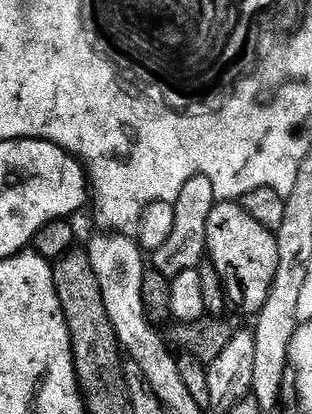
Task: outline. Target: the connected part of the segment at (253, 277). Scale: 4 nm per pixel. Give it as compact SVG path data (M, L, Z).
M217 203L213 207L213 213L208 221L208 248L207 256L212 257L216 264L216 271L220 275L227 295L233 302L240 304L240 309L244 313L258 315L263 311L264 304L267 303L268 296L275 283L276 272L279 269L279 243L277 234L271 229L262 227L258 219L250 219L250 215L240 203Z

